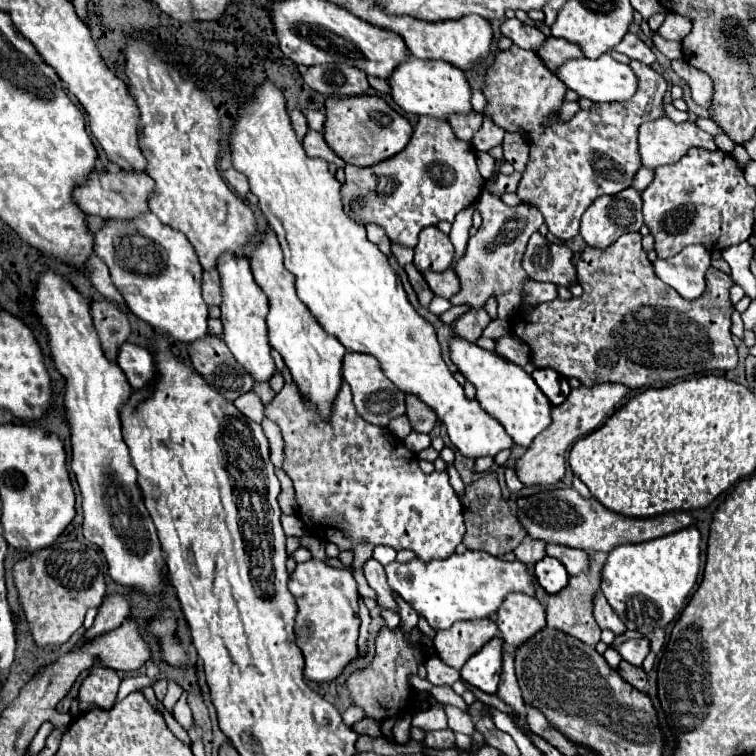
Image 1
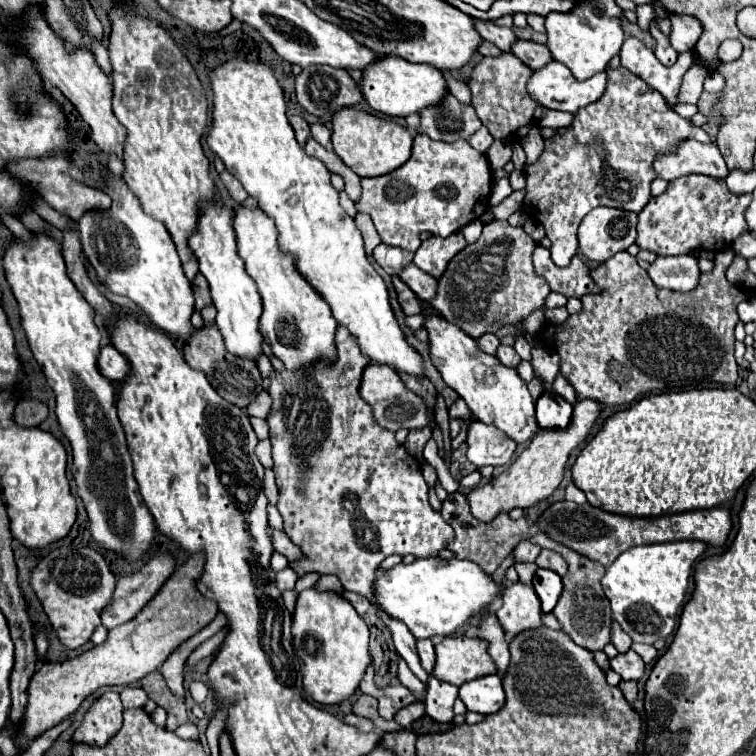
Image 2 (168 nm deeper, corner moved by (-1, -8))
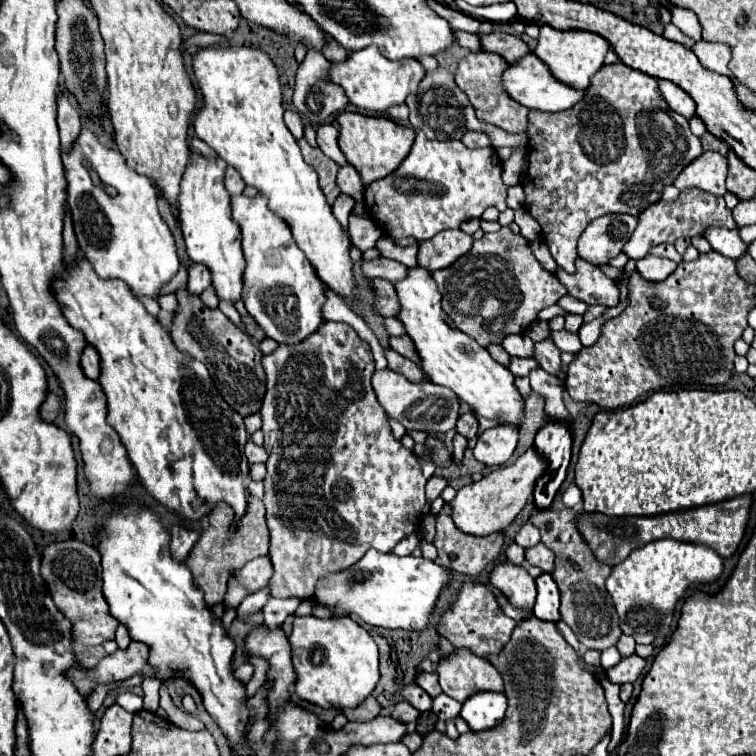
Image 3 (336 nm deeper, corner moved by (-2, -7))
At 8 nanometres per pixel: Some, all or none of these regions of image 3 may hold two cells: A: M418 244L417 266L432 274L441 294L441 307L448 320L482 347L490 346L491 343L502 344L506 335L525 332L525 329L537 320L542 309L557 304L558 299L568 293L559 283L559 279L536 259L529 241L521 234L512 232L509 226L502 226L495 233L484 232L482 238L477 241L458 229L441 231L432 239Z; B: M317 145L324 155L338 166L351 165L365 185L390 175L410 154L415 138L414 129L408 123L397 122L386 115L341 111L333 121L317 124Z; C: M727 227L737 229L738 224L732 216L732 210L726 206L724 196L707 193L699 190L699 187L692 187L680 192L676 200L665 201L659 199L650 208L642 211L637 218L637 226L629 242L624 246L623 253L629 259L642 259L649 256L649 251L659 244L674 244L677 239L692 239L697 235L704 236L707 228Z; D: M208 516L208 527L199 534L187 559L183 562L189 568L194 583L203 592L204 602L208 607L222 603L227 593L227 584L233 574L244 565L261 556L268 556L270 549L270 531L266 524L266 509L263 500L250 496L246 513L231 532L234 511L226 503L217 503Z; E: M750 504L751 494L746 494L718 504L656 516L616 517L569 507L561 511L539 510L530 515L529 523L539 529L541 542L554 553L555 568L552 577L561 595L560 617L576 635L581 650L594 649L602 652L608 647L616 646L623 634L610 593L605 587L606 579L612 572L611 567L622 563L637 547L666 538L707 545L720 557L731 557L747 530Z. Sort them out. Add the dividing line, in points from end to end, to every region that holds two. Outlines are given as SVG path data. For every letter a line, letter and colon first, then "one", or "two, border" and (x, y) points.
A: two, border (474, 240), (468, 252), (459, 256), (448, 266), (430, 273)
B: two, border (333, 120), (338, 131), (336, 141), (347, 163)
C: one
D: one
E: two, border (580, 509), (574, 518), (577, 531), (591, 552), (610, 568)

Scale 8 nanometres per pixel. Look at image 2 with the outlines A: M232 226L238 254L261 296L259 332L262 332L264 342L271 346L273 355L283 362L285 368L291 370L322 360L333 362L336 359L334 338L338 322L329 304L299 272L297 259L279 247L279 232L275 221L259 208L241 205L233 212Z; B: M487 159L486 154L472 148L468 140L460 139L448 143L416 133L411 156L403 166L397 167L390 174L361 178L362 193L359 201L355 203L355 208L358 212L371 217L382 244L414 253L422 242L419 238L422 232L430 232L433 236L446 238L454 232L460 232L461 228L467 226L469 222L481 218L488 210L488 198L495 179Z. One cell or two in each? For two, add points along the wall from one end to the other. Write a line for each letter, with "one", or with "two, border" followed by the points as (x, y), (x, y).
A: one
B: one

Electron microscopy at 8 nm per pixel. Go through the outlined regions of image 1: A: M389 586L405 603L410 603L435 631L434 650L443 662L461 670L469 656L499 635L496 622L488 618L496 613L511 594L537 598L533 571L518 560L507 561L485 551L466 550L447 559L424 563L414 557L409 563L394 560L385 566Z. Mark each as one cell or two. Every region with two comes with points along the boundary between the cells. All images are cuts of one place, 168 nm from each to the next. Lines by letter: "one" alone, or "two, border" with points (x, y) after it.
A: two, border (487, 618), (454, 621), (448, 627), (436, 630)

